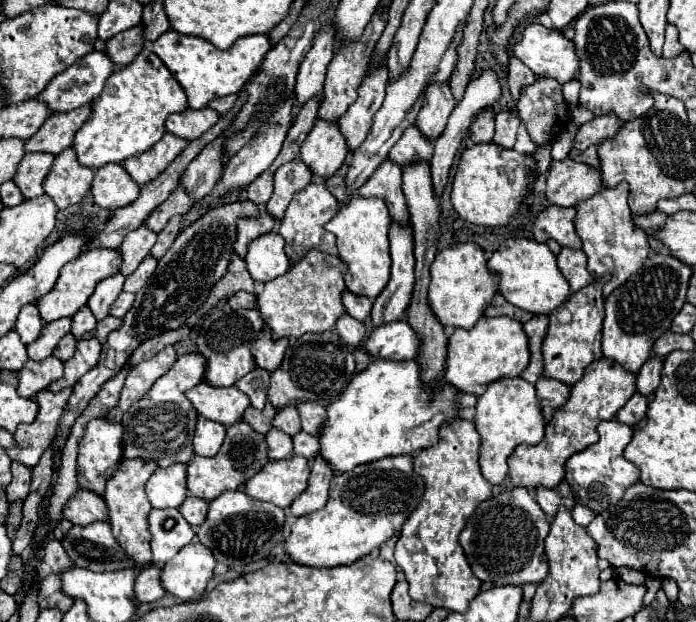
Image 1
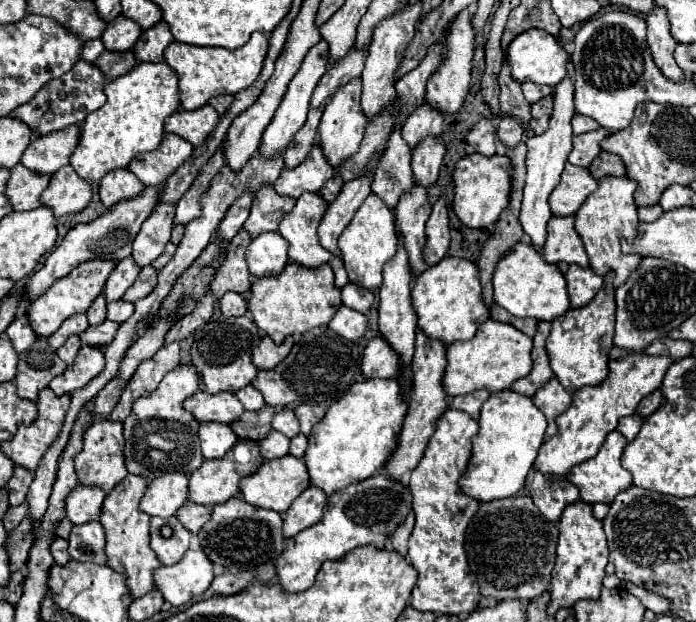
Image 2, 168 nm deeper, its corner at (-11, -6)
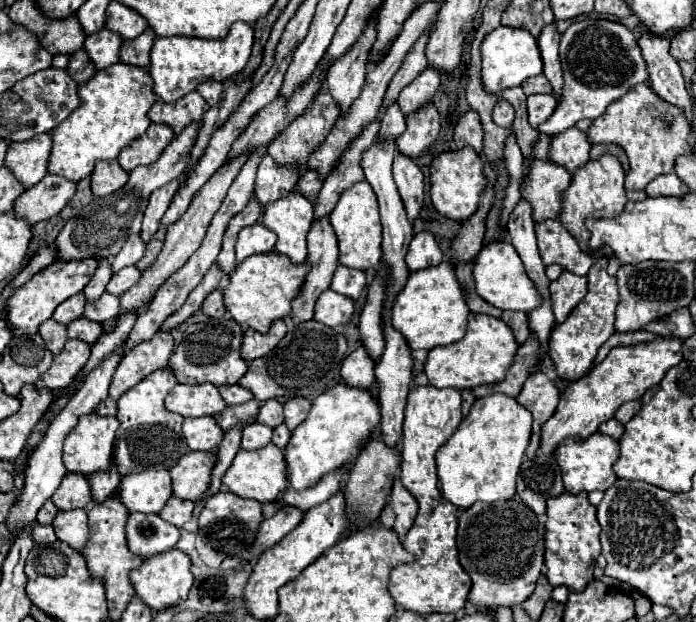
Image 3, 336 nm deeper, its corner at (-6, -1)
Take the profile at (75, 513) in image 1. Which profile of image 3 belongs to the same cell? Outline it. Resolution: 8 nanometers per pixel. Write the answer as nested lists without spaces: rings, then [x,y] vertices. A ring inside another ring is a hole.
[[[66,474],[60,488],[54,492],[52,502],[58,510],[76,510],[76,508],[88,508],[92,502],[90,494],[90,482],[82,474]]]

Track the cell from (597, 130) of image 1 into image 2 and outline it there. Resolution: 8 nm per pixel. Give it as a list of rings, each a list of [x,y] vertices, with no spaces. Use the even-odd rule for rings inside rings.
[[[605,129],[589,131],[573,137],[573,151],[569,153],[569,163],[579,167],[589,167],[591,161],[599,155],[599,143],[609,135]]]

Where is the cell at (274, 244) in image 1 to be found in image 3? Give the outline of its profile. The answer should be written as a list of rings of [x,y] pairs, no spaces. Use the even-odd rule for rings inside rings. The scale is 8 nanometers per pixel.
[[[256,222],[240,230],[236,240],[236,260],[244,262],[252,254],[274,252],[274,246],[276,246],[276,234],[268,230],[264,224]]]

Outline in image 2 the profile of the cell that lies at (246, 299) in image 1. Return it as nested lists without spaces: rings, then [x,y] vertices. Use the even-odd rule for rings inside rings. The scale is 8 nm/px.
[[[227,293],[223,299],[219,299],[219,309],[223,317],[233,317],[233,315],[247,315],[247,305],[245,297],[239,293]]]

